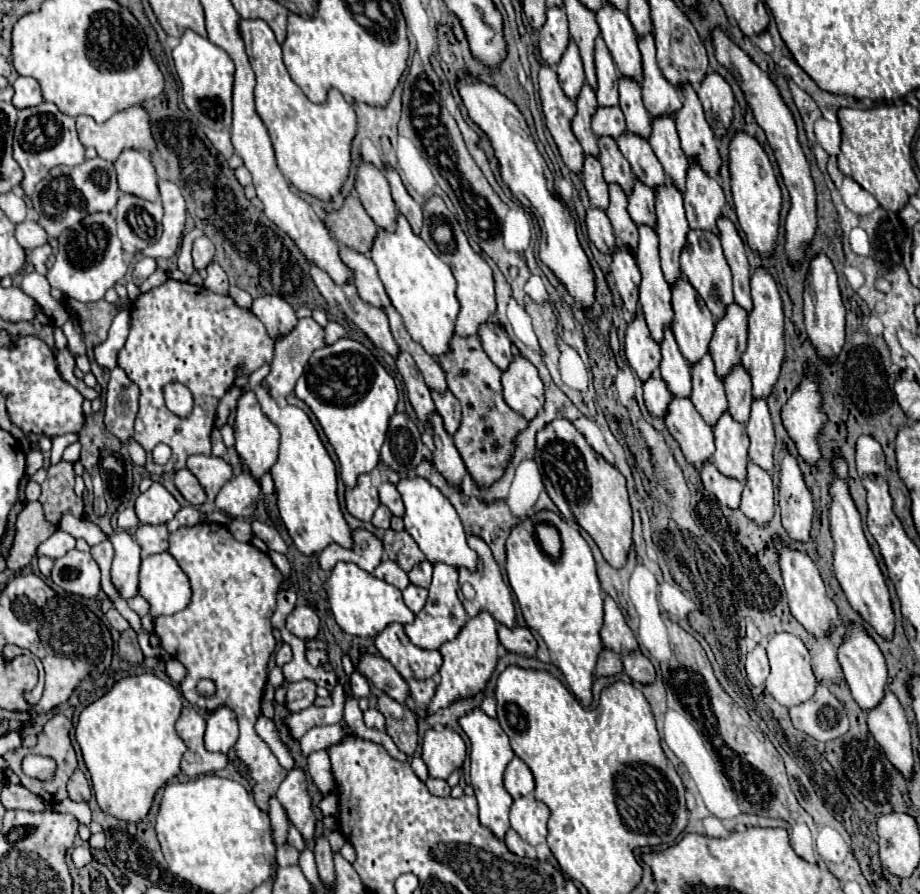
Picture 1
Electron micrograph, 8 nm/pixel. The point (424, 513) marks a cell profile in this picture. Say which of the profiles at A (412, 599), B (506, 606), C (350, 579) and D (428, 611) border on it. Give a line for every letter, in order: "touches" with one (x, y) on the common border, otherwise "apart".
A: apart
B: touches (476, 556)
C: apart
D: touches (446, 563)

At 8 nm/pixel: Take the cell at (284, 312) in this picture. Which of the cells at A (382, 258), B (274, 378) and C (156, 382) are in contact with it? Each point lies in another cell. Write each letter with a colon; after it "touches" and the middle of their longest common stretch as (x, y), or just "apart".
A: apart
B: touches (289, 333)
C: touches (262, 323)

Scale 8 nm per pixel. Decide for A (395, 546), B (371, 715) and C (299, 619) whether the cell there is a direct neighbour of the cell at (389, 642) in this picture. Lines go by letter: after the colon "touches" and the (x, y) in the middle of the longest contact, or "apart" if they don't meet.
A: apart
B: apart
C: apart

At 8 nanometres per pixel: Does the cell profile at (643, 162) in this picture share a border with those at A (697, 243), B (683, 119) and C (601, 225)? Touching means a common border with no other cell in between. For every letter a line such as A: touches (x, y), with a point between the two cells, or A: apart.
A: apart
B: apart
C: apart

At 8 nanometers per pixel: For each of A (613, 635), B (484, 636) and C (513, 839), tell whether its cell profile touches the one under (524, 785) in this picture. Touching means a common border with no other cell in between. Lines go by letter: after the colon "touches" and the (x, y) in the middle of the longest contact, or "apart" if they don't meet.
A: apart
B: apart
C: apart

